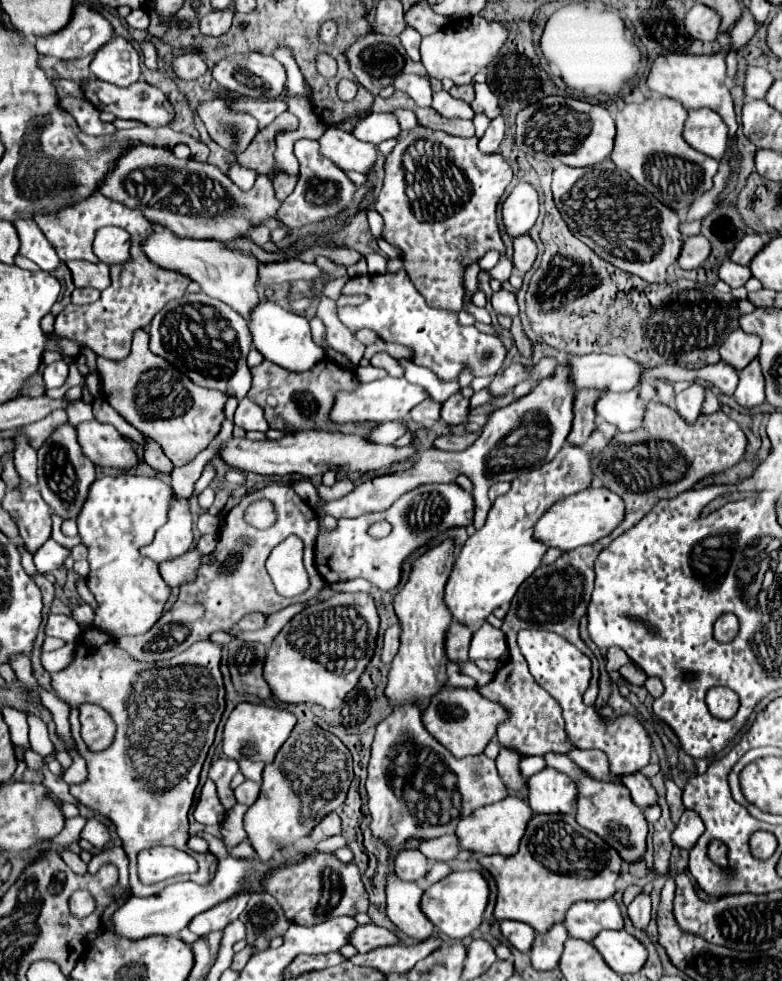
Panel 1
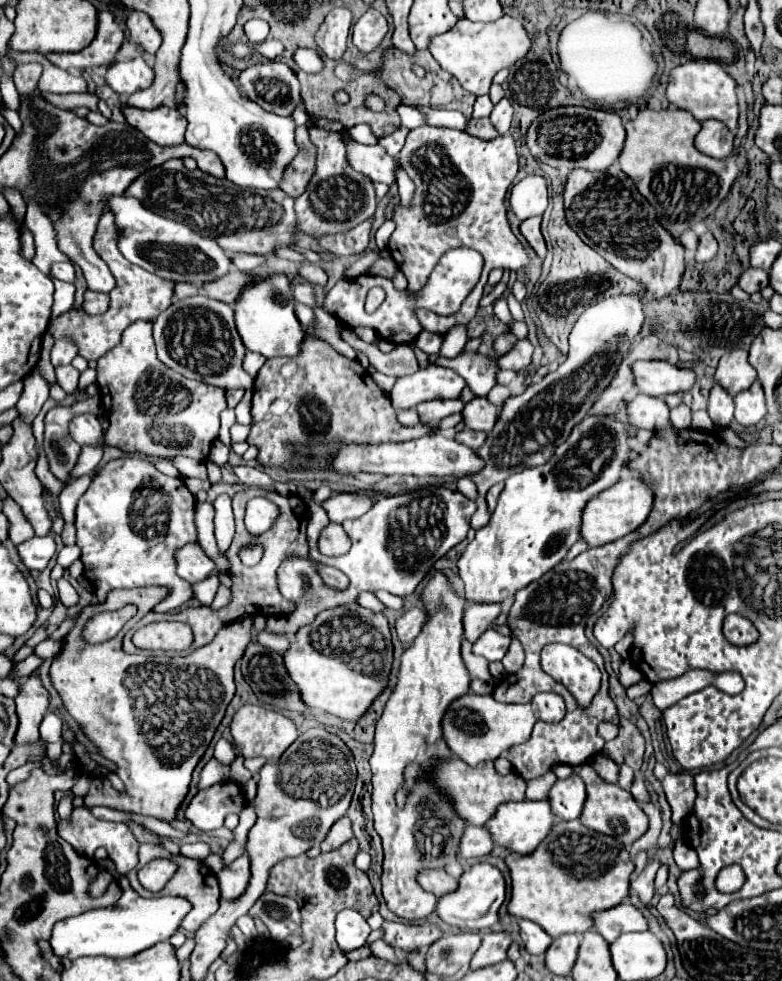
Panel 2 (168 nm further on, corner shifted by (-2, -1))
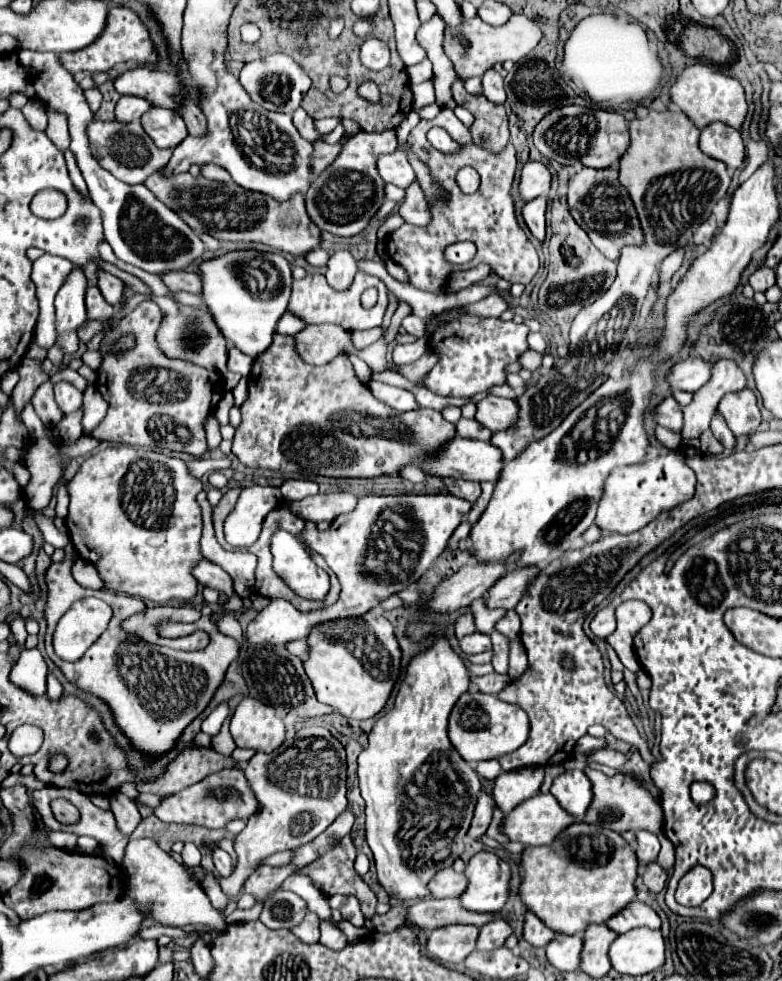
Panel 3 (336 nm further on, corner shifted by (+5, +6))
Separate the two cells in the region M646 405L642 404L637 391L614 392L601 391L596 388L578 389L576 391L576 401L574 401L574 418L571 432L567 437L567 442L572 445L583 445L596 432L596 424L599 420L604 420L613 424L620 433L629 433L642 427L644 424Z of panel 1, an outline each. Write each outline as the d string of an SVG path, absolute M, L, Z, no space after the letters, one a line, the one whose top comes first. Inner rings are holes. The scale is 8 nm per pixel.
M596 388L578 389L576 391L576 401L574 401L574 418L571 432L567 437L567 442L572 445L583 445L596 432L595 405L599 397L604 394Z
M604 391L595 405L596 417L613 424L620 433L629 433L644 424L646 405L637 391Z

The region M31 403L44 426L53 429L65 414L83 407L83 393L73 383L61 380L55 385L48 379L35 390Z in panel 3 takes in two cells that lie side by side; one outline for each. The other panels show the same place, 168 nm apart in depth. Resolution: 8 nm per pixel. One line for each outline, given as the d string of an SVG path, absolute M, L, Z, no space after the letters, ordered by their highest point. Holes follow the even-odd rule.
M48 379L47 382L38 386L31 398L31 403L34 405L34 410L40 417L40 421L49 429L55 428L64 416L55 399L54 385Z
M61 380L54 385L55 399L61 413L71 414L83 407L83 393L73 383Z

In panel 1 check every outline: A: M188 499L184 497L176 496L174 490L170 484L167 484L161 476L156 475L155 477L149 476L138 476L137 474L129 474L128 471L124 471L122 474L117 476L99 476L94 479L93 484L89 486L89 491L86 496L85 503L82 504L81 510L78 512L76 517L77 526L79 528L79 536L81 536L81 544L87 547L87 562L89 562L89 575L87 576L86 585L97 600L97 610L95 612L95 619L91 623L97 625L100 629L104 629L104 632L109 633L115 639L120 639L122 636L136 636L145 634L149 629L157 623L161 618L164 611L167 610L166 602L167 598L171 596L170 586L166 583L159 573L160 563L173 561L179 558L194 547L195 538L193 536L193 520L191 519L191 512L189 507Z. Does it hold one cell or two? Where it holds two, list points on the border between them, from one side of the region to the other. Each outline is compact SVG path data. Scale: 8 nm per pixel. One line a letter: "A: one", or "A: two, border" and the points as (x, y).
A: two, border (175, 495), (170, 503), (167, 519), (154, 533), (152, 541), (140, 550), (159, 563)

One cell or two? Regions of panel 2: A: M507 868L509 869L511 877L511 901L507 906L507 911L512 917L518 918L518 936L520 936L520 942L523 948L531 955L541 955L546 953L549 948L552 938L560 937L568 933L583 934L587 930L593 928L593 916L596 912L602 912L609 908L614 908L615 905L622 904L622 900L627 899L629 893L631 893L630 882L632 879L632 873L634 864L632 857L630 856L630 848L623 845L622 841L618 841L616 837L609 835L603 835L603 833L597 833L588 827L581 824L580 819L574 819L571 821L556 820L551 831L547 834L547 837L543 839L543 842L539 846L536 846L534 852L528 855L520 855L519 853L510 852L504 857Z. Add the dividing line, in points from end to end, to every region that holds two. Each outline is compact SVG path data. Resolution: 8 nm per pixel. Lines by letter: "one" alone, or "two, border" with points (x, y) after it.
A: two, border (518, 920), (520, 918), (533, 920), (551, 938)

